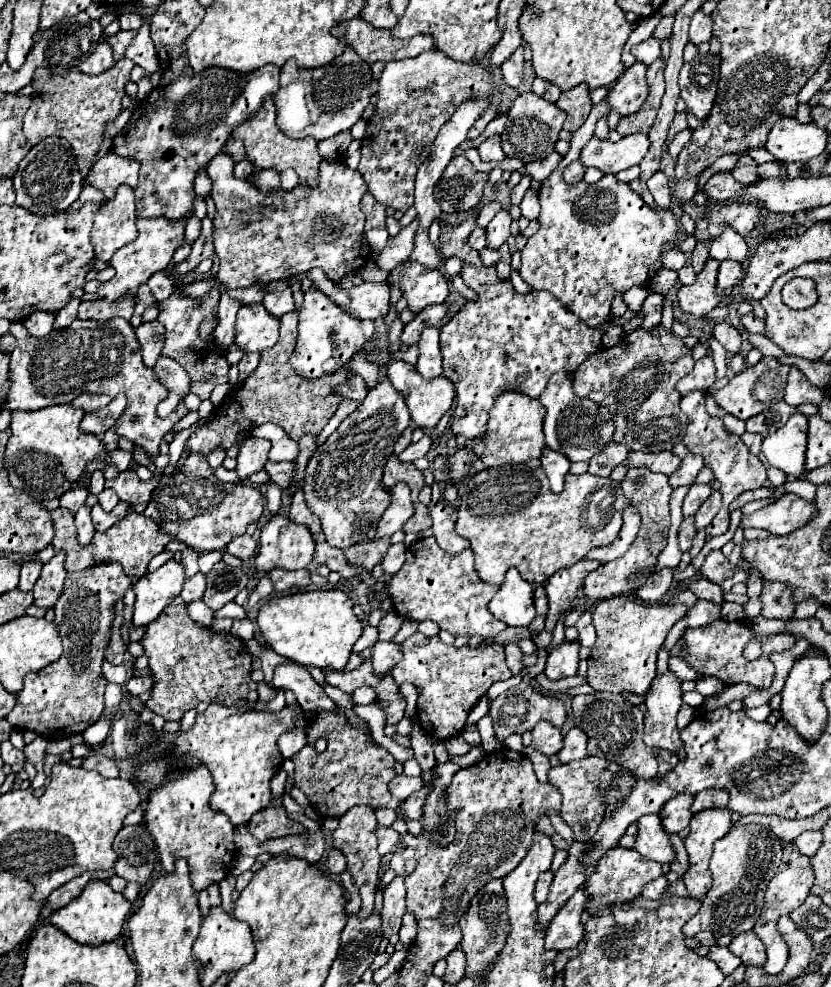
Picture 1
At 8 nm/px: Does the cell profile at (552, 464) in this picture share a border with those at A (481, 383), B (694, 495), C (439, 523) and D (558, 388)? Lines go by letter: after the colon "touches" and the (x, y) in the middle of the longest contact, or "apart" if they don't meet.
A: apart
B: apart
C: apart
D: touches (560, 453)

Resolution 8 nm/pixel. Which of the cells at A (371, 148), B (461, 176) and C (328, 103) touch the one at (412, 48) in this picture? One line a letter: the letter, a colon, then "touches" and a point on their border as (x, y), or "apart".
A: touches (410, 57)
B: apart
C: touches (358, 54)

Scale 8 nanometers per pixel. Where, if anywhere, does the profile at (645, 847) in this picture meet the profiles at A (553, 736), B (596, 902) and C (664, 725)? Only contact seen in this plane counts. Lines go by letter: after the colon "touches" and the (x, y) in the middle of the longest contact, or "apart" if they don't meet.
A: apart
B: touches (646, 857)
C: apart

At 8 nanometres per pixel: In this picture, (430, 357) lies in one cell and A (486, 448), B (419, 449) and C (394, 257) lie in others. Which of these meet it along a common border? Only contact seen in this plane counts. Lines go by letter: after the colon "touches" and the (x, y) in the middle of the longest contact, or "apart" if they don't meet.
A: apart
B: apart
C: apart

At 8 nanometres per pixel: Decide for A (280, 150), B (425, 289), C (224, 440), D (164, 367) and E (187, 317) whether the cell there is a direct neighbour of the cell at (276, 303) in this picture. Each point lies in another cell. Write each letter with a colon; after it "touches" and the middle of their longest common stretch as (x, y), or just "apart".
A: apart
B: apart
C: touches (286, 313)
D: apart
E: apart

